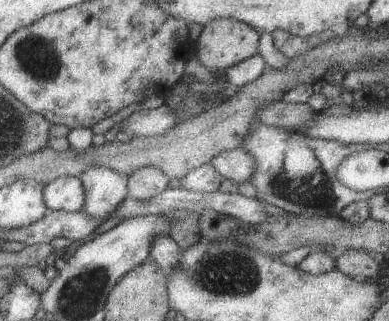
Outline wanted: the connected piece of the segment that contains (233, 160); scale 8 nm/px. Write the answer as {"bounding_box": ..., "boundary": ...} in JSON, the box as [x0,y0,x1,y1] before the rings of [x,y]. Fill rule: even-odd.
{"bounding_box":[207,147,255,183],"boundary":[[[242,147],[218,153],[207,164],[211,165],[222,178],[237,183],[249,181],[249,177],[255,171],[255,159]]]}

